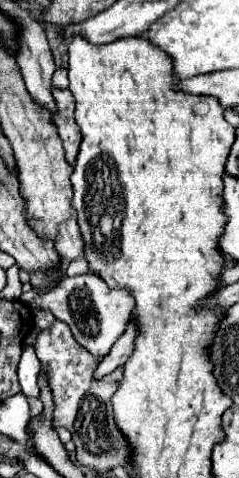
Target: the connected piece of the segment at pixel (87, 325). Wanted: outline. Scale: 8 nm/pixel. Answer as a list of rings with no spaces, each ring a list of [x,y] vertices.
[[[92,273],[67,276],[57,284],[57,288],[45,294],[39,294],[37,290],[23,292],[21,302],[25,302],[31,310],[51,310],[55,318],[69,324],[75,340],[95,356],[105,356],[111,350],[115,340],[125,332],[125,326],[135,310],[135,300],[129,296],[129,292],[123,288],[109,288],[100,277]]]

